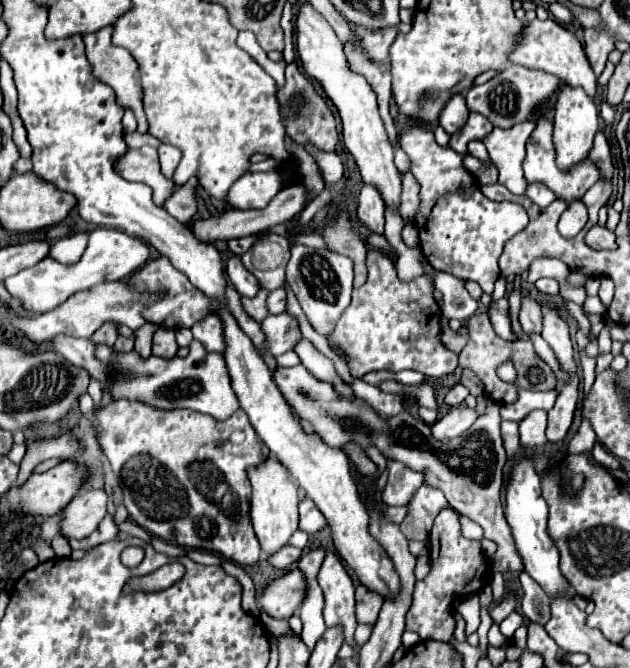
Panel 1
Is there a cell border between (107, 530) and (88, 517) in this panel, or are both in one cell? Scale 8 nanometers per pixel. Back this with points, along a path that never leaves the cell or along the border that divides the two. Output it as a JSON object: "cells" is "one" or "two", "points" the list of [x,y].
{"cells":"two","points":[[69,540],[82,540],[88,537],[90,533],[93,533],[98,528],[98,525],[100,525],[102,519],[104,519],[107,513]]}

